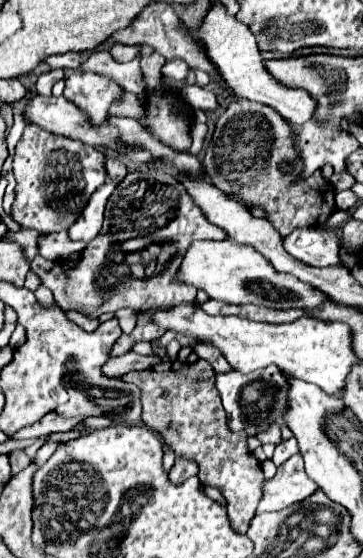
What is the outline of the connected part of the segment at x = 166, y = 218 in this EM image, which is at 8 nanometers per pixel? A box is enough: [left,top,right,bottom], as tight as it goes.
[32,169,226,319]

